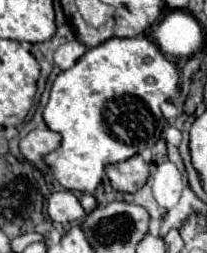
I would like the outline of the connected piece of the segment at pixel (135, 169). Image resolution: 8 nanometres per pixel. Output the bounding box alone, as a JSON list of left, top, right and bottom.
[104,155,150,193]

